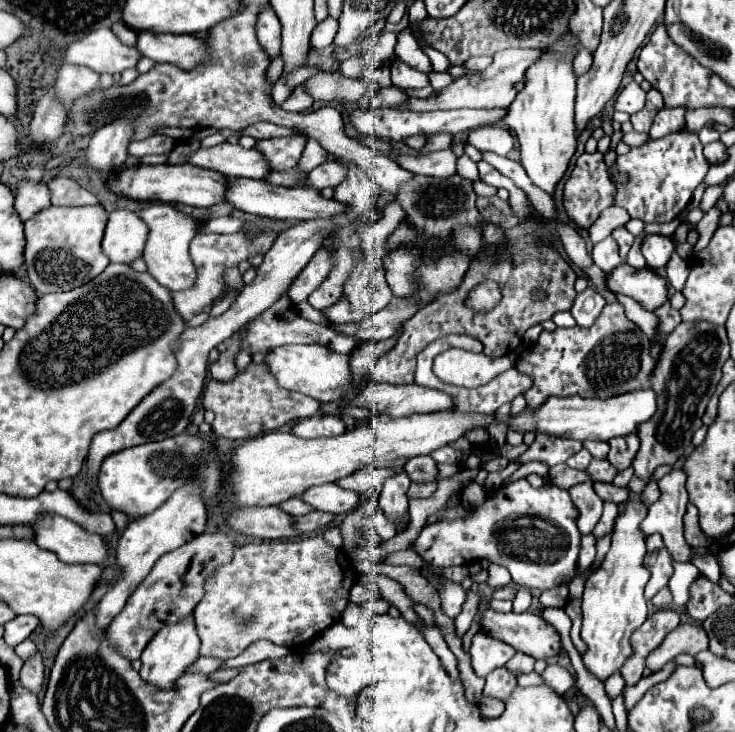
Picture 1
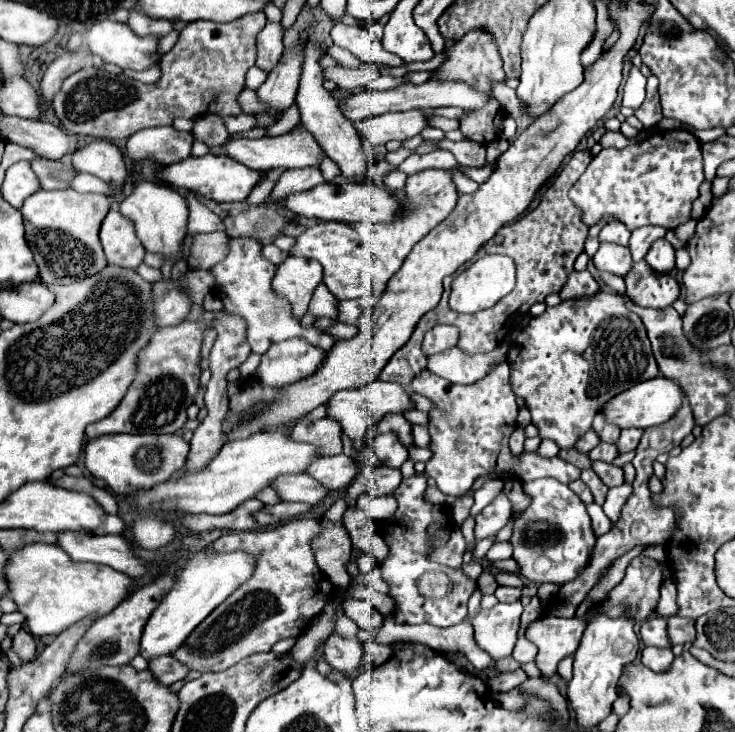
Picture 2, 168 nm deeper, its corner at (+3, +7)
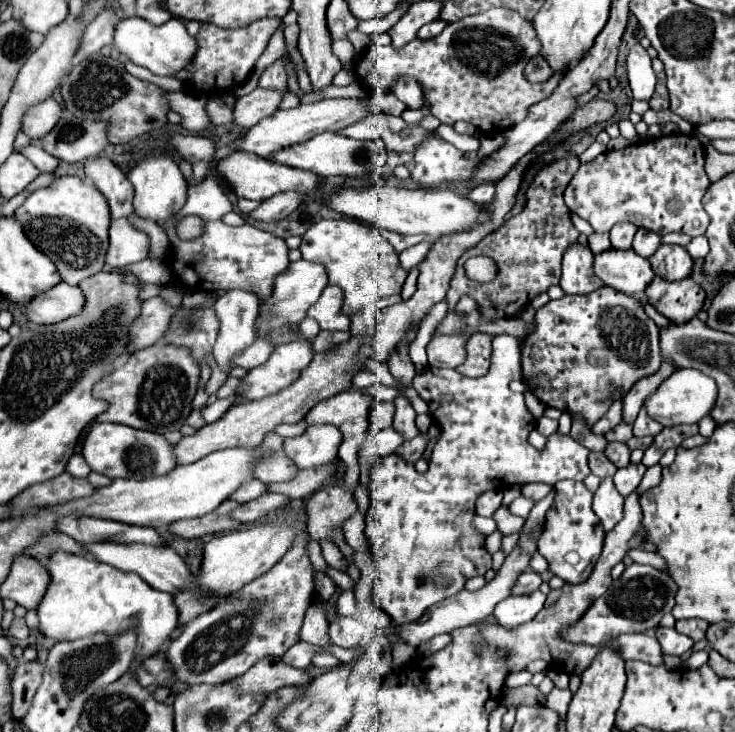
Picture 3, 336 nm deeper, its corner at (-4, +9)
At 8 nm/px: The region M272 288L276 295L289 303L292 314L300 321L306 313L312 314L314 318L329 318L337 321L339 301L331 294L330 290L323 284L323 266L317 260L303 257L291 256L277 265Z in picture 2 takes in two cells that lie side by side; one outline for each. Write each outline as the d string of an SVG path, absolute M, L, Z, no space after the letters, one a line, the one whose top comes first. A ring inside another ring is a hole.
M289 254L284 262L277 265L276 275L274 275L271 283L276 295L289 303L292 314L300 321L302 316L307 313L310 299L312 299L316 288L323 283L323 266L317 260L291 256Z
M321 283L315 290L307 309L314 318L329 318L337 321L339 301L330 290Z

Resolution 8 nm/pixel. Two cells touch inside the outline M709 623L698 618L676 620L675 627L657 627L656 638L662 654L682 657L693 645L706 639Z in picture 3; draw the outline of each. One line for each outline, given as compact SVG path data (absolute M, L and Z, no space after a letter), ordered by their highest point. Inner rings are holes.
M698 618L680 619L676 620L675 623L675 629L680 634L692 638L693 643L706 639L706 632L709 626L709 623Z
M657 627L656 636L661 645L662 654L682 657L689 649L693 649L693 640L680 634L677 629L670 627Z

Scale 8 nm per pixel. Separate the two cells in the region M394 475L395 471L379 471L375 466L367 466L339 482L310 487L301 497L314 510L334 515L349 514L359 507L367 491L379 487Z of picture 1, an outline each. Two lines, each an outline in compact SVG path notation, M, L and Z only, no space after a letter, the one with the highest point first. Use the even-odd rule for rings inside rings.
M367 466L356 471L354 475L339 479L338 484L343 489L356 491L363 496L367 491L379 487L383 481L394 475L396 475L395 471L379 471L379 469L375 469L375 466Z
M338 482L310 487L301 497L312 509L334 515L349 514L363 500L360 493L343 489Z

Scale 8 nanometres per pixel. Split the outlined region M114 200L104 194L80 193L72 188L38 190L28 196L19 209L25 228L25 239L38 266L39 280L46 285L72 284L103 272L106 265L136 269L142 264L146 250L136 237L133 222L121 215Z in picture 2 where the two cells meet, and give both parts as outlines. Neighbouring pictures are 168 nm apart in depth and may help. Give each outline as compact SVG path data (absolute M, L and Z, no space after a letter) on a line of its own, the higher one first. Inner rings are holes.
M72 188L38 190L28 196L19 209L25 239L38 266L39 280L46 285L72 284L103 272L108 261L99 238L101 224L114 200L104 194L80 193Z
M114 205L104 218L99 238L105 252L108 265L127 269L136 269L142 264L146 250L136 237L133 222L121 215Z

